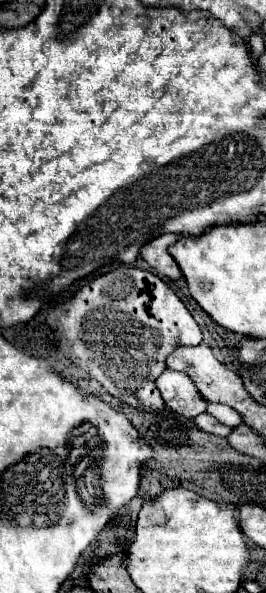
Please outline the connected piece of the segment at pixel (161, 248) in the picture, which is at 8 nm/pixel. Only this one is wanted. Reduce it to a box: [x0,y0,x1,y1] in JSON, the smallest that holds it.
[140,234,182,280]

